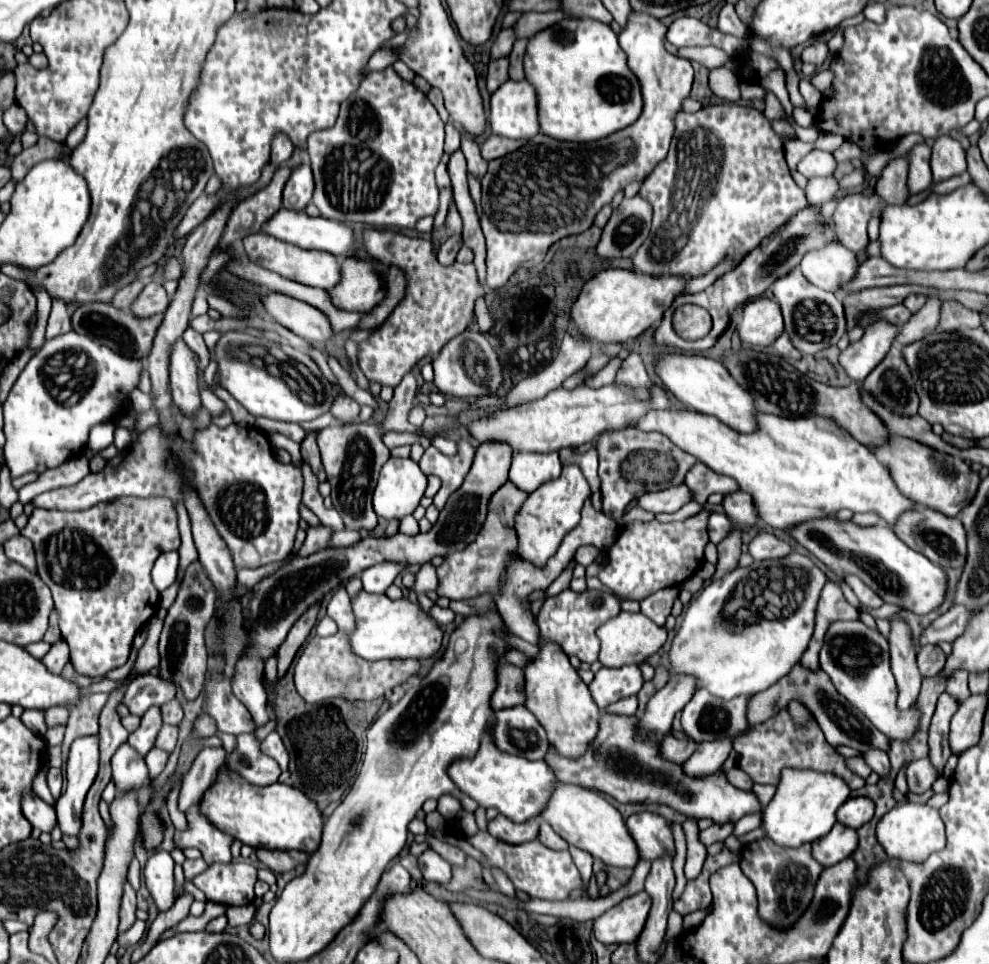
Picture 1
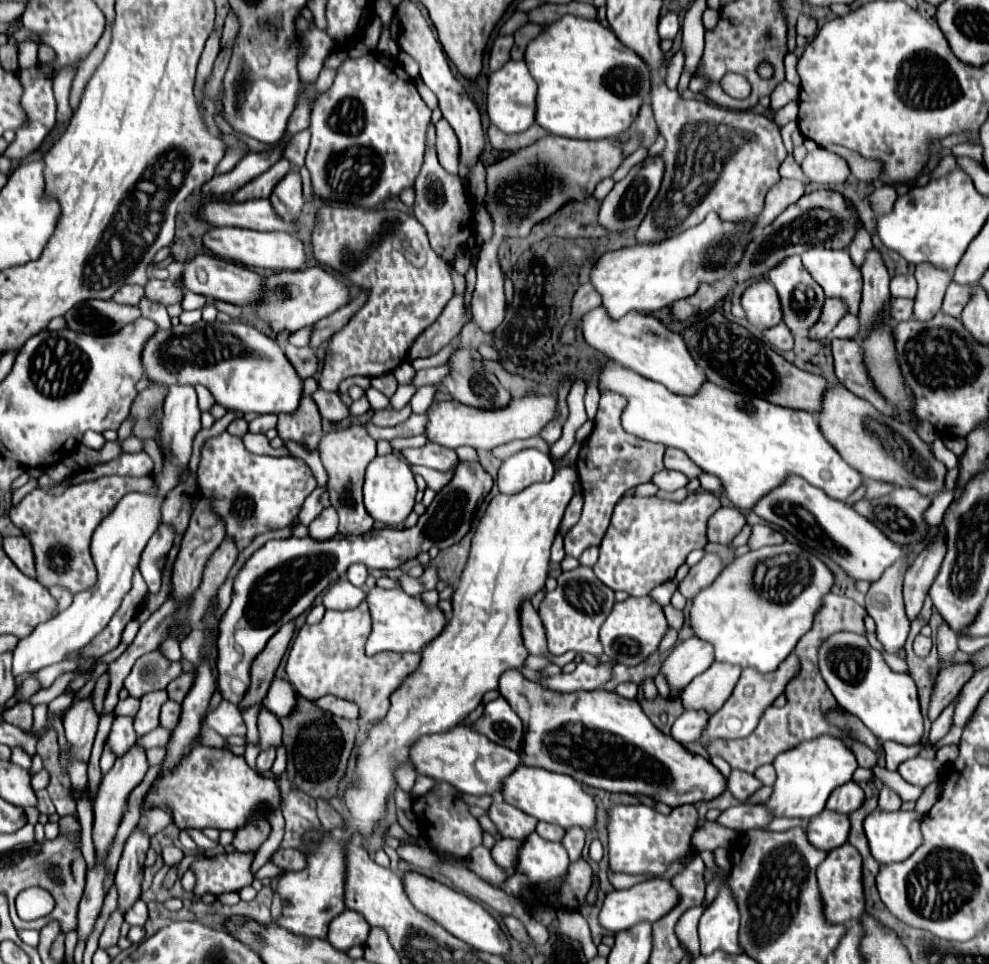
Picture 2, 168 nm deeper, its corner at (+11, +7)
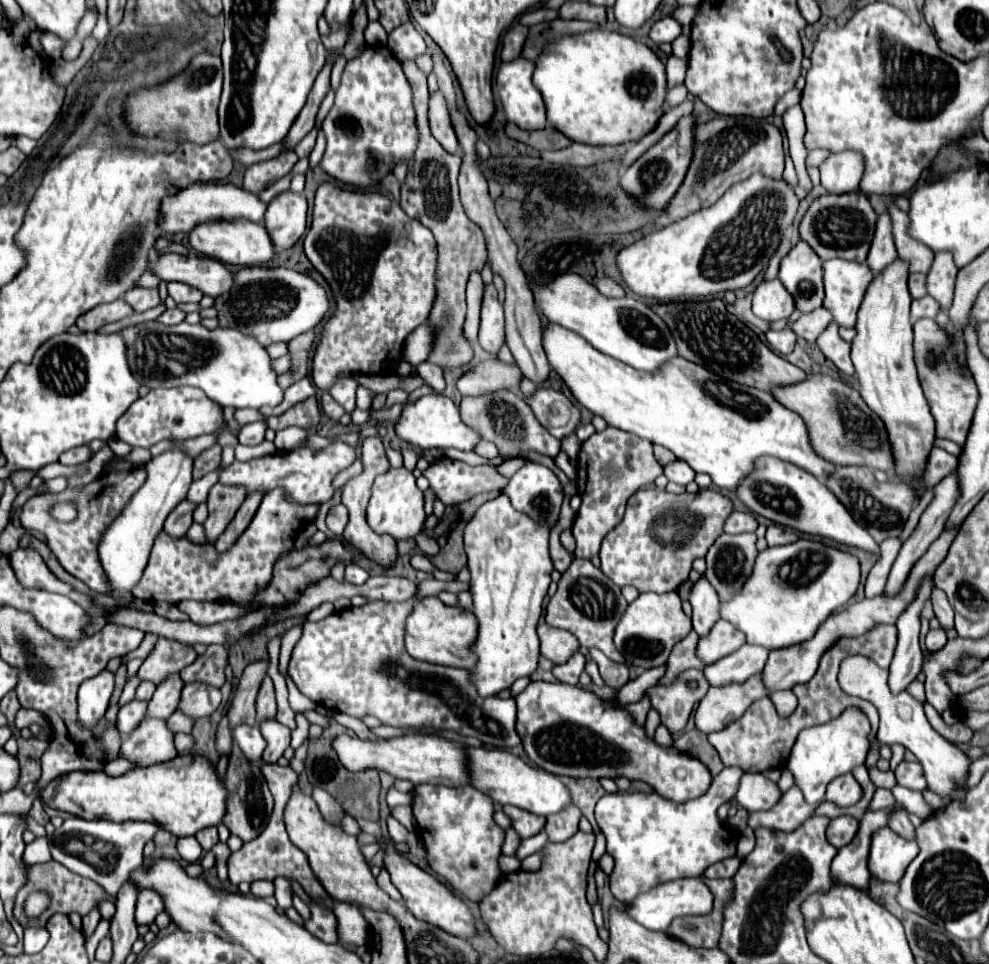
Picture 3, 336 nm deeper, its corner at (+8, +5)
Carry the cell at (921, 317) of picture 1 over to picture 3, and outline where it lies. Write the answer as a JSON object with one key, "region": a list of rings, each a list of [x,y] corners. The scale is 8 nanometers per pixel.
{"region":[[[938,252],[934,258],[934,264],[928,272],[928,294],[936,298],[946,310],[952,304],[952,292],[954,292],[954,280],[956,280],[956,264],[952,260],[950,252]]]}

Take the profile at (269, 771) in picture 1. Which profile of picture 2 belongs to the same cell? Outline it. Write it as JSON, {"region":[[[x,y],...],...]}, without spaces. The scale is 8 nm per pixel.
{"region":[[[265,750],[265,752],[261,752],[261,754],[257,756],[257,770],[259,770],[259,772],[271,770],[273,760],[275,760],[275,750]]]}

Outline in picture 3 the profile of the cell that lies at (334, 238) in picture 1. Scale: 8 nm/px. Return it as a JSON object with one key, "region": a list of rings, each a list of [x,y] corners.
{"region":[[[196,182],[180,192],[176,196],[166,196],[160,206],[160,228],[168,234],[176,232],[190,232],[194,224],[212,220],[212,218],[246,218],[252,222],[262,222],[266,212],[266,204],[252,192],[238,188],[234,184],[218,184],[218,182]]]}

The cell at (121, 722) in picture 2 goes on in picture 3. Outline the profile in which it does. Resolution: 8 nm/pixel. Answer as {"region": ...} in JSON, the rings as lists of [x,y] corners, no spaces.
{"region":[[[130,700],[128,704],[124,704],[118,712],[118,730],[128,736],[136,724],[146,716],[146,708],[148,708],[148,700]]]}

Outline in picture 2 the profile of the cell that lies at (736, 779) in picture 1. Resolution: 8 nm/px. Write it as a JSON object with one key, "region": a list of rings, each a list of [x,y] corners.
{"region":[[[731,770],[729,778],[727,778],[727,786],[729,786],[729,792],[739,800],[747,800],[757,788],[761,788],[761,782],[753,776],[753,774],[747,774],[747,772],[741,772],[741,770]]]}

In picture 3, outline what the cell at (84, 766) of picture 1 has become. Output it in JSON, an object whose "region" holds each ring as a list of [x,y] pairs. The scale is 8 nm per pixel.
{"region":[[[102,670],[86,680],[78,690],[78,722],[84,728],[94,728],[104,716],[114,692],[114,672]]]}

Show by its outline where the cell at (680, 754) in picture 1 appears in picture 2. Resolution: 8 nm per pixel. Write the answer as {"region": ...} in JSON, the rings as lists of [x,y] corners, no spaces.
{"region":[[[683,712],[675,724],[671,726],[671,738],[677,740],[679,744],[695,742],[697,734],[701,734],[701,726],[705,726],[709,718],[705,714],[693,714],[693,712]]]}

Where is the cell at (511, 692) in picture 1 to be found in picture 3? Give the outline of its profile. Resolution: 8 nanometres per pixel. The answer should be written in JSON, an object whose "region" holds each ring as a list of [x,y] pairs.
{"region":[[[530,682],[518,696],[518,718],[516,718],[516,732],[522,740],[522,746],[528,758],[542,770],[572,778],[618,778],[626,776],[628,780],[644,780],[648,782],[660,796],[670,798],[674,802],[686,802],[696,798],[708,790],[712,780],[708,768],[686,754],[680,754],[676,748],[662,748],[654,740],[650,740],[642,726],[636,726],[632,718],[626,714],[622,706],[608,704],[594,696],[592,692],[580,686],[568,686],[562,682]]]}

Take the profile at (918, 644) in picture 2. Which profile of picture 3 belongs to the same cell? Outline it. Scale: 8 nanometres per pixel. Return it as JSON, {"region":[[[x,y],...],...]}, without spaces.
{"region":[[[942,628],[928,632],[928,636],[926,636],[926,648],[930,652],[934,652],[938,648],[944,648],[944,644],[946,644],[946,632]]]}

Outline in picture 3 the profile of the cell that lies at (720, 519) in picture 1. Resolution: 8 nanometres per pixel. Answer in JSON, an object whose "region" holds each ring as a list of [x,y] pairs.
{"region":[[[732,512],[724,524],[724,532],[740,534],[740,532],[754,532],[758,528],[756,518],[750,512]]]}

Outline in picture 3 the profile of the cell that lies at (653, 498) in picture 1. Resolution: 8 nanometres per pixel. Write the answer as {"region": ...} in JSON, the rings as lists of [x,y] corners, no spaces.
{"region":[[[674,460],[672,464],[666,464],[664,466],[664,474],[666,474],[666,478],[670,482],[682,484],[682,486],[686,486],[688,482],[692,482],[694,476],[696,476],[696,472],[684,460]]]}

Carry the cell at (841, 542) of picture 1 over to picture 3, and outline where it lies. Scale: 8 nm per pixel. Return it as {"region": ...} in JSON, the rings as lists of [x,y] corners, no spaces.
{"region":[[[772,456],[758,458],[754,464],[754,470],[738,484],[736,494],[748,506],[750,512],[760,514],[776,524],[782,524],[812,536],[826,536],[836,542],[862,548],[876,556],[880,554],[878,544],[872,540],[872,536],[852,520],[850,512],[836,500],[836,496],[832,496],[832,492],[828,492],[826,484],[820,482],[810,472],[806,472],[804,468],[798,468],[790,462],[784,462]]]}

